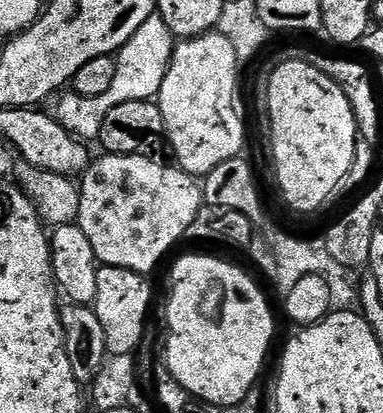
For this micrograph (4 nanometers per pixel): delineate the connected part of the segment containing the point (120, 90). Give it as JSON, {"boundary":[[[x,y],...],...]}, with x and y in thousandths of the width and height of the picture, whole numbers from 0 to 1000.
{"boundary":[[[316,123],[303,131],[303,165],[287,213],[256,232],[214,232],[196,223],[172,230],[151,252],[146,283],[172,317],[222,344],[258,337],[277,276],[324,247],[405,240],[420,218],[423,199],[441,169],[449,136],[324,136]]]}

